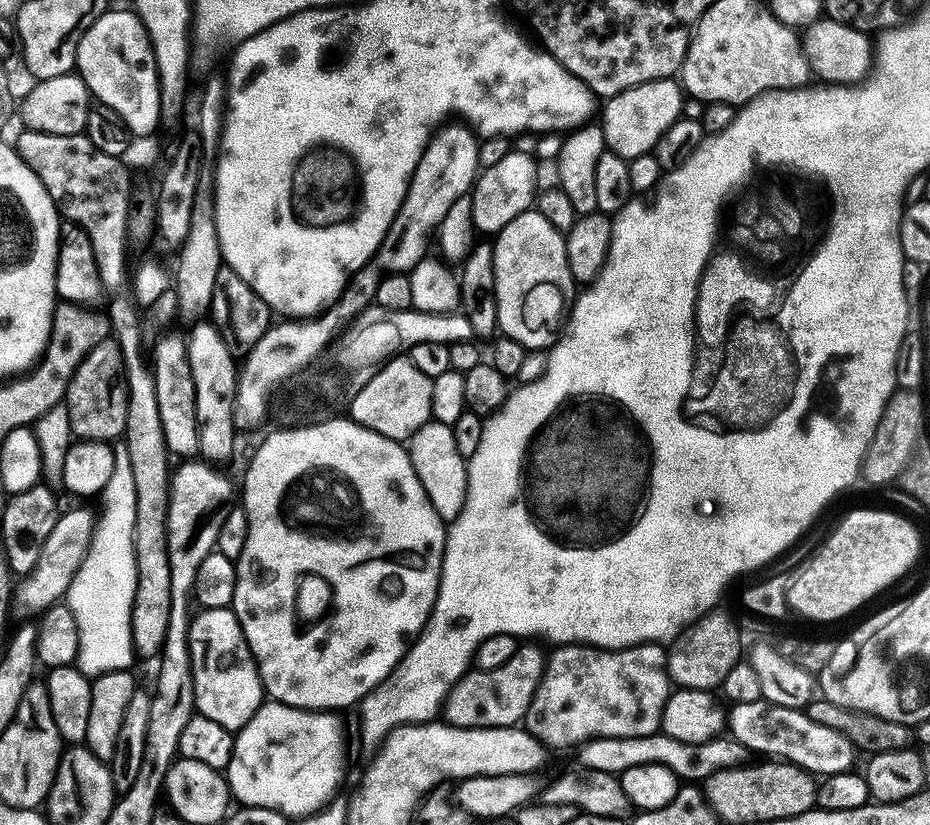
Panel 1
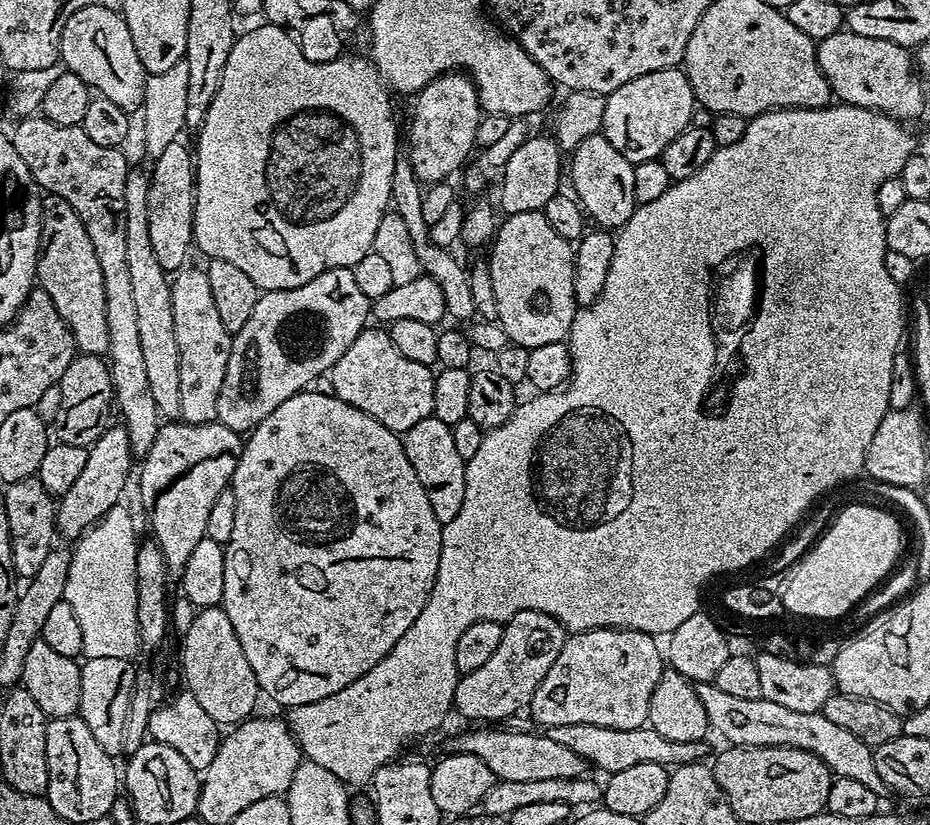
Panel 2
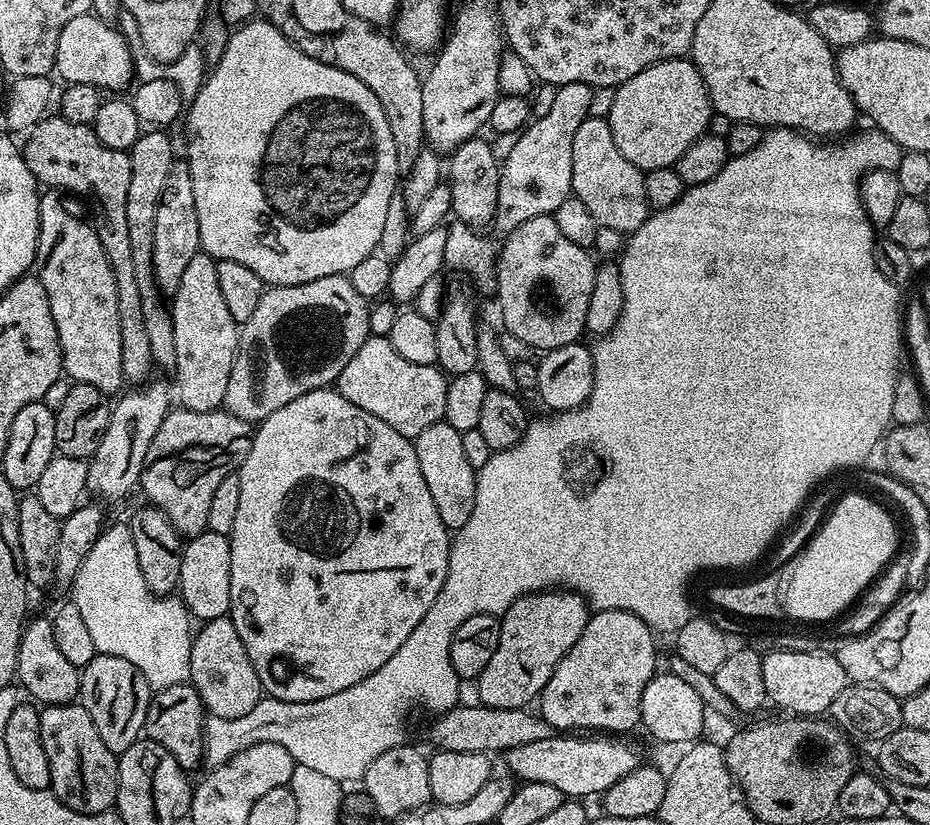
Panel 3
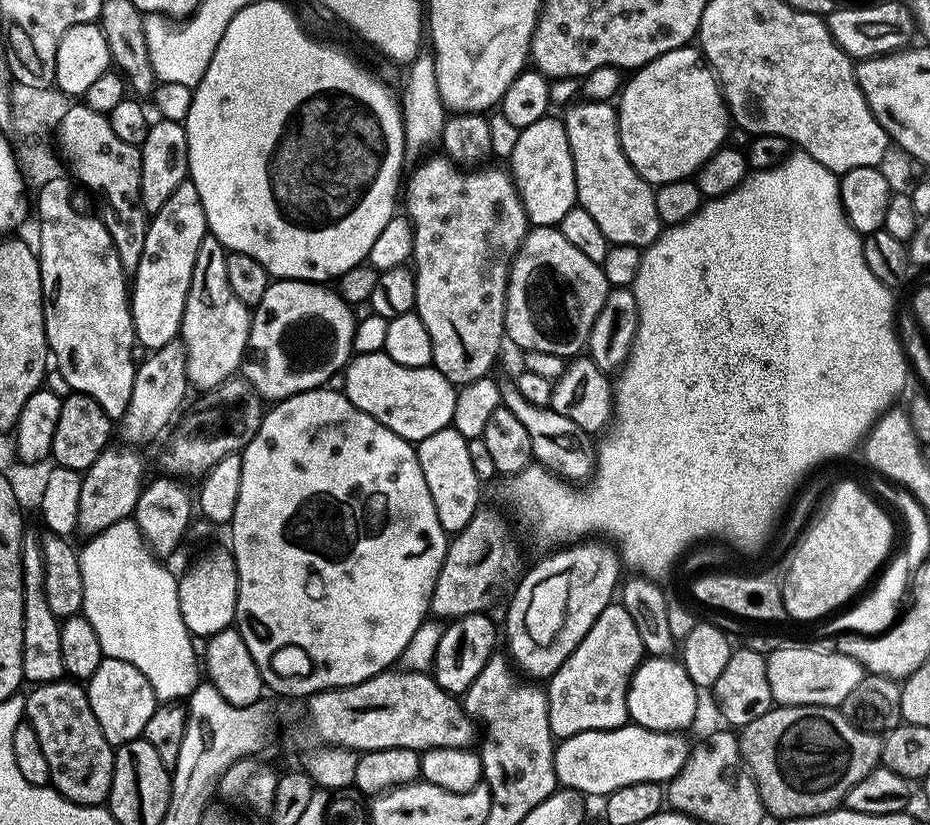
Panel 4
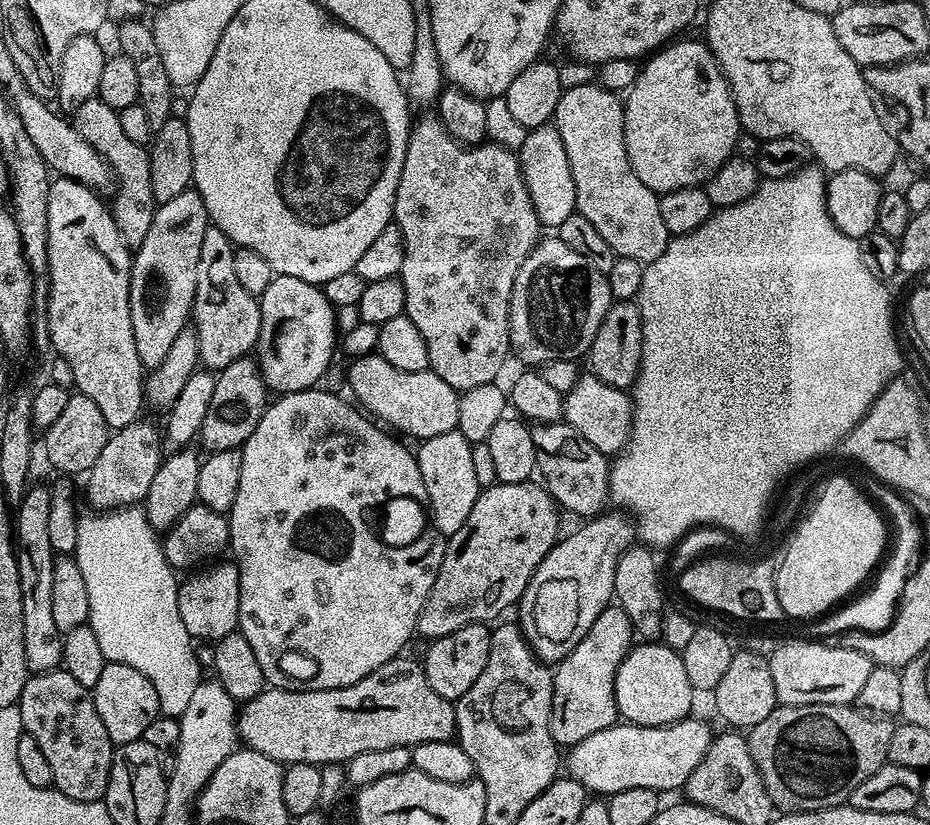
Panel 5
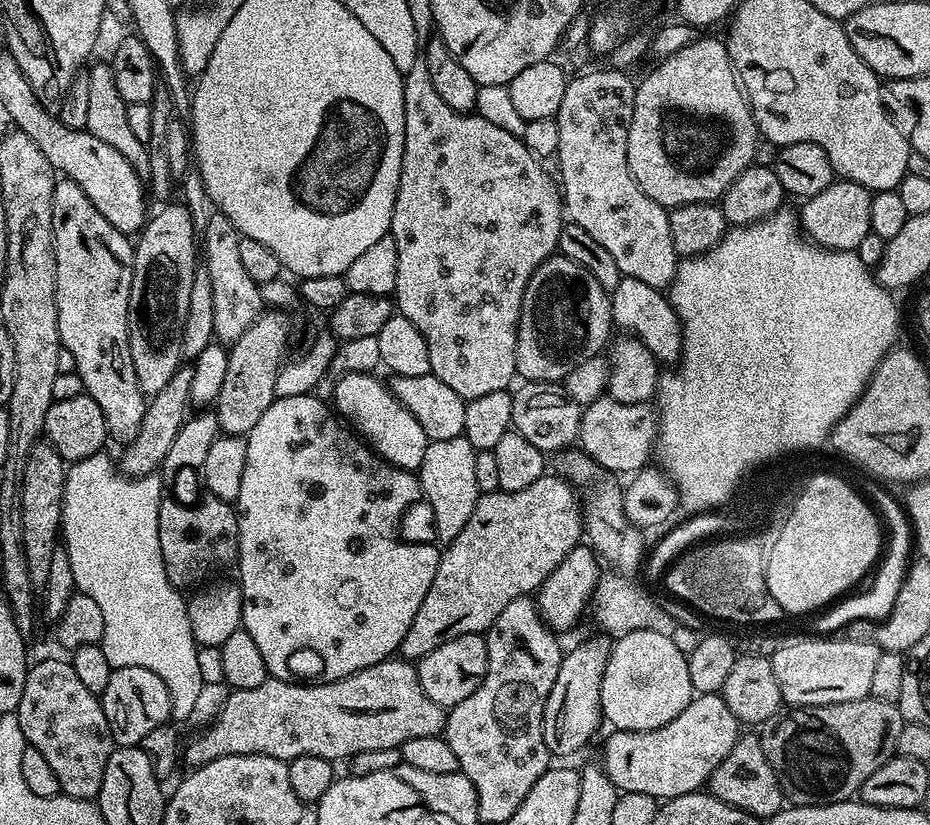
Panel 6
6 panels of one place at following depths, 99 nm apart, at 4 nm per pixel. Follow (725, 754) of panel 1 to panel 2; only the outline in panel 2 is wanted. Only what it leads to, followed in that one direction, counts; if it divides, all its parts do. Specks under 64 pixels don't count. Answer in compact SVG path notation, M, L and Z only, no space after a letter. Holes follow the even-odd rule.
M574 722L574 726L554 726L547 729L546 734L554 738L562 746L574 750L589 765L601 768L604 774L618 770L627 770L629 766L638 766L638 762L654 762L665 766L678 764L699 764L709 755L709 748L704 740L694 742L670 742L670 738L662 738L658 730L650 726L634 730L614 730L606 726L590 726L586 722Z

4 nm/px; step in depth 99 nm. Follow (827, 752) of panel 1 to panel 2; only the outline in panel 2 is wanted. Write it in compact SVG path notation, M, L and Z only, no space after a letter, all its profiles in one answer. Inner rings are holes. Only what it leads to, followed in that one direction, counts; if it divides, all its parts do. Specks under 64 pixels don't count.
M697 681L695 693L698 694L703 709L706 710L708 725L719 729L732 746L772 745L775 748L806 750L822 758L835 777L846 777L865 783L878 797L884 798L889 795L888 787L879 777L878 770L874 769L874 750L851 734L850 730L835 725L822 712L789 710L786 706L770 702L764 697L758 699L733 697L718 689L711 681Z

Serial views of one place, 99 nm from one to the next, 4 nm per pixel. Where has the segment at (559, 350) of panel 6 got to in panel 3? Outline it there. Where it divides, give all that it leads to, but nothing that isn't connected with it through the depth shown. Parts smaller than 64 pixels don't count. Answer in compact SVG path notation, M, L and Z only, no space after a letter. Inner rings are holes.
M551 215L522 222L503 241L495 264L494 292L500 295L503 327L535 350L577 343L586 332L586 310L594 290L598 264L592 258L589 249L574 246L562 235Z

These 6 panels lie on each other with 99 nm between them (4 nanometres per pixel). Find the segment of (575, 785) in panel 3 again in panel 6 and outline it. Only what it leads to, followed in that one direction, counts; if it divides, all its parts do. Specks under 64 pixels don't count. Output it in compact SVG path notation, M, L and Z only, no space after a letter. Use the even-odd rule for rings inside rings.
M700 694L674 718L674 722L666 722L666 726L658 726L658 730L645 732L617 732L611 733L612 737L604 744L604 757L602 763L604 773L614 782L620 792L633 792L634 794L650 794L657 801L673 800L682 794L699 792L708 783L714 774L718 762L730 754L736 740L742 735L742 725L739 720L730 714L730 706L726 706L723 695Z

